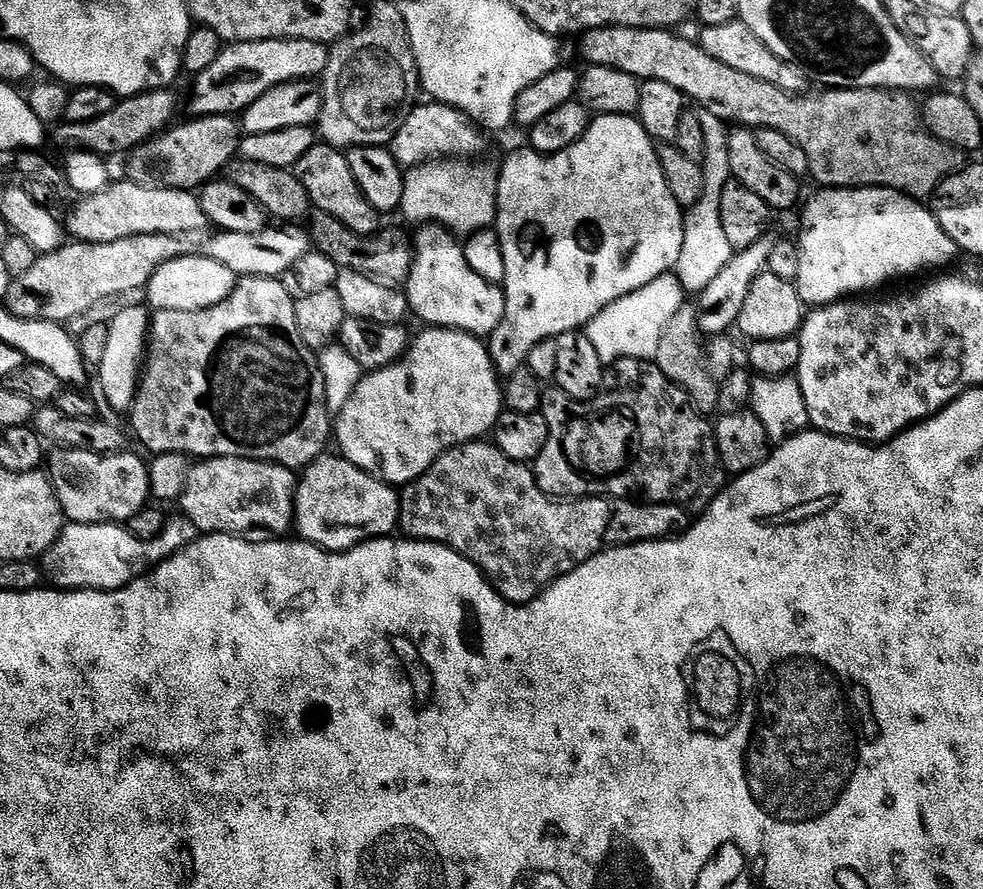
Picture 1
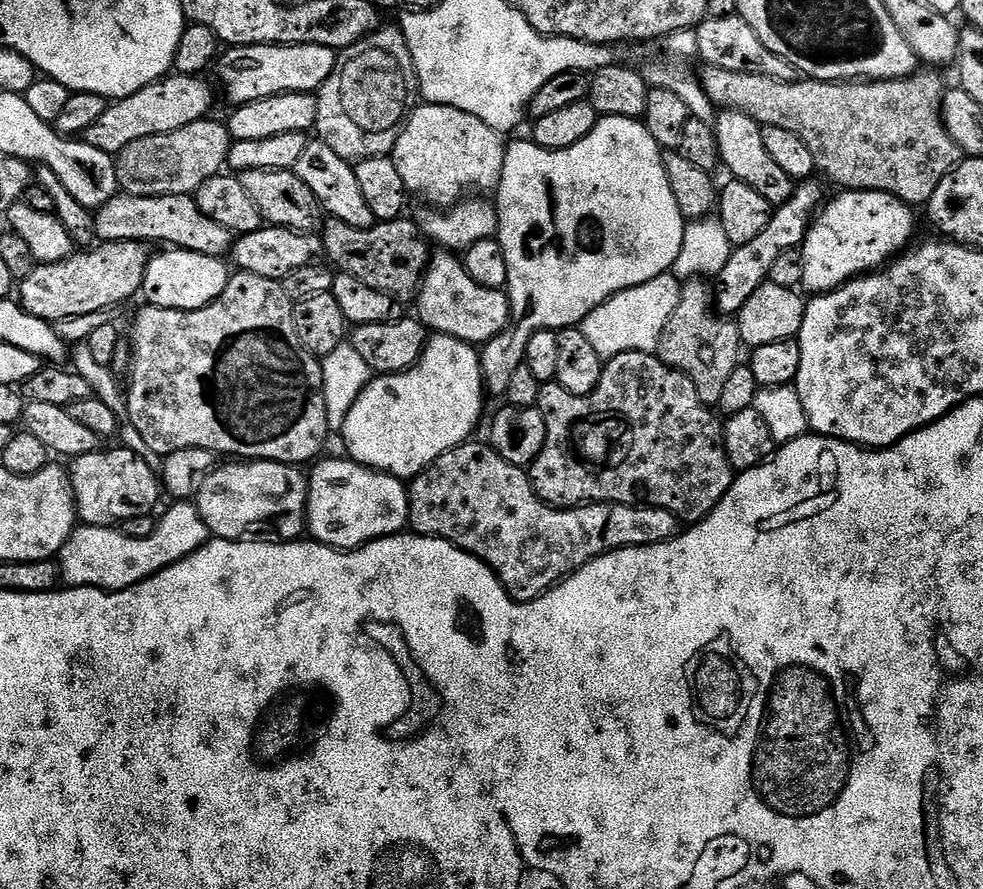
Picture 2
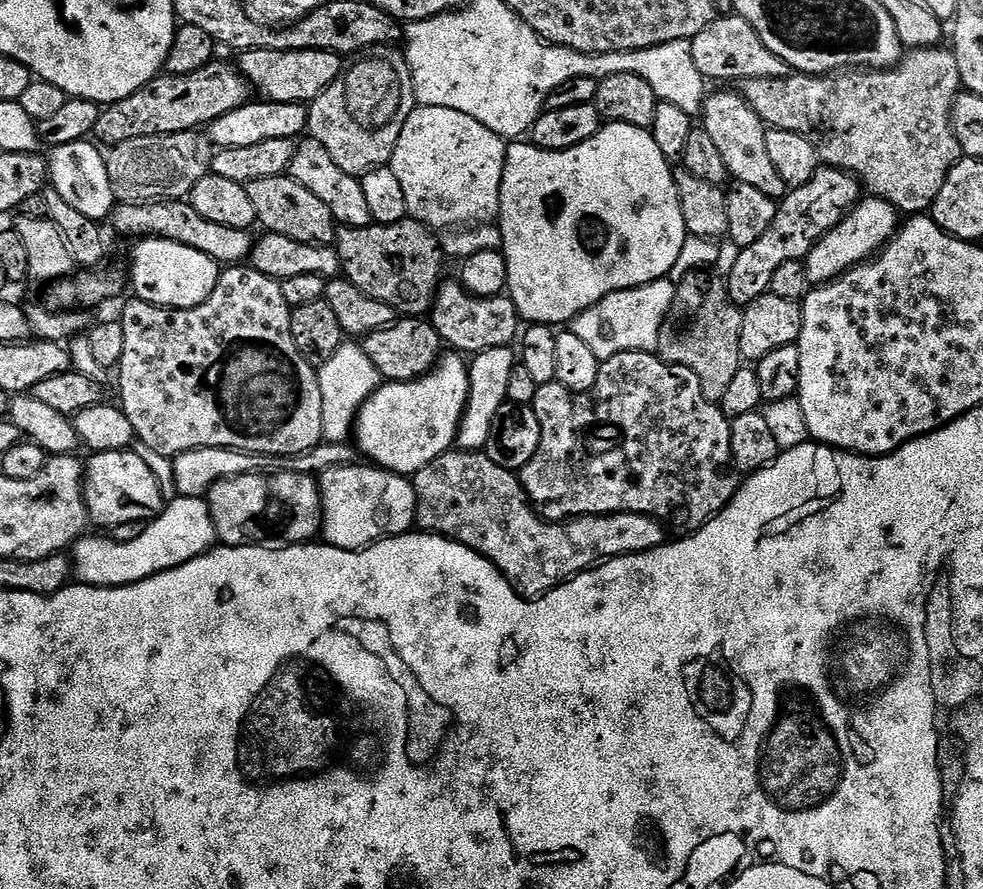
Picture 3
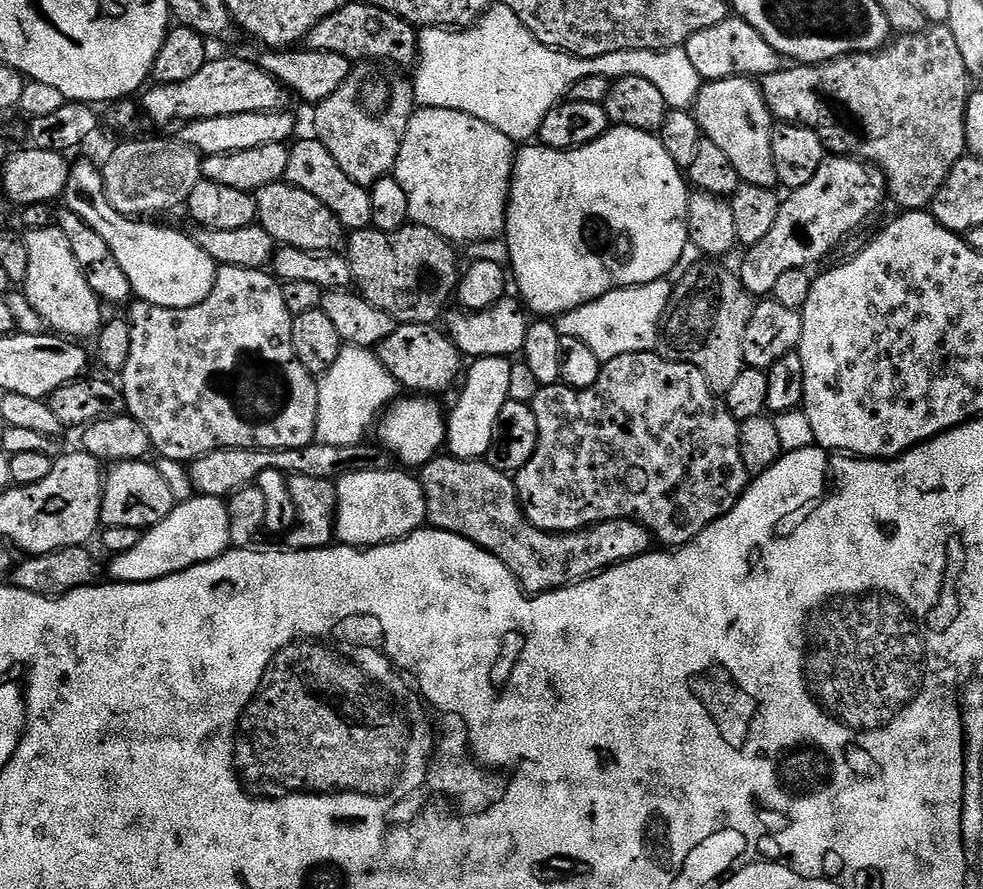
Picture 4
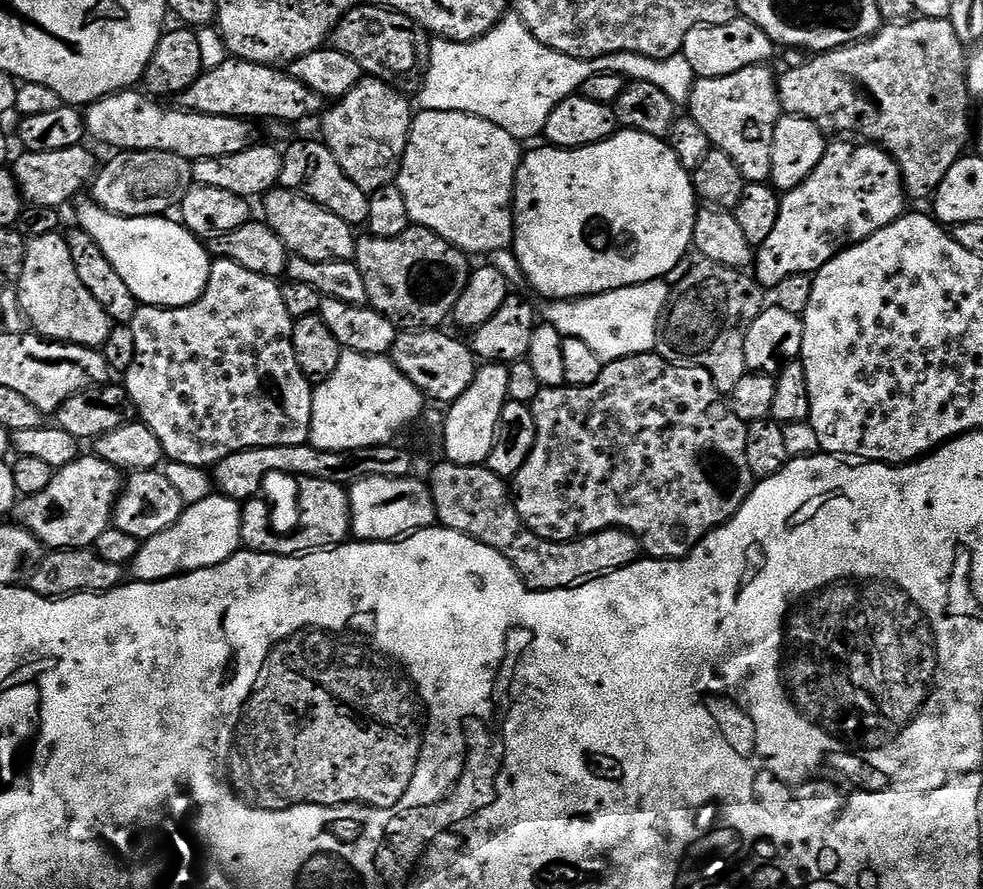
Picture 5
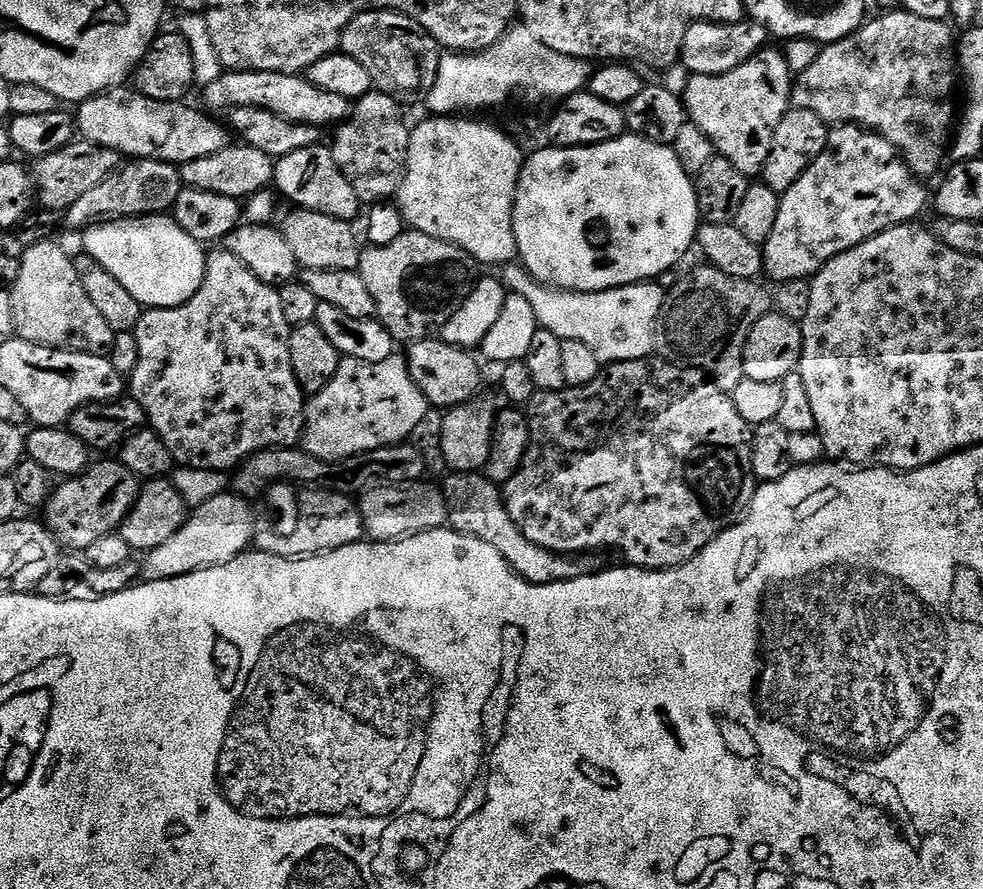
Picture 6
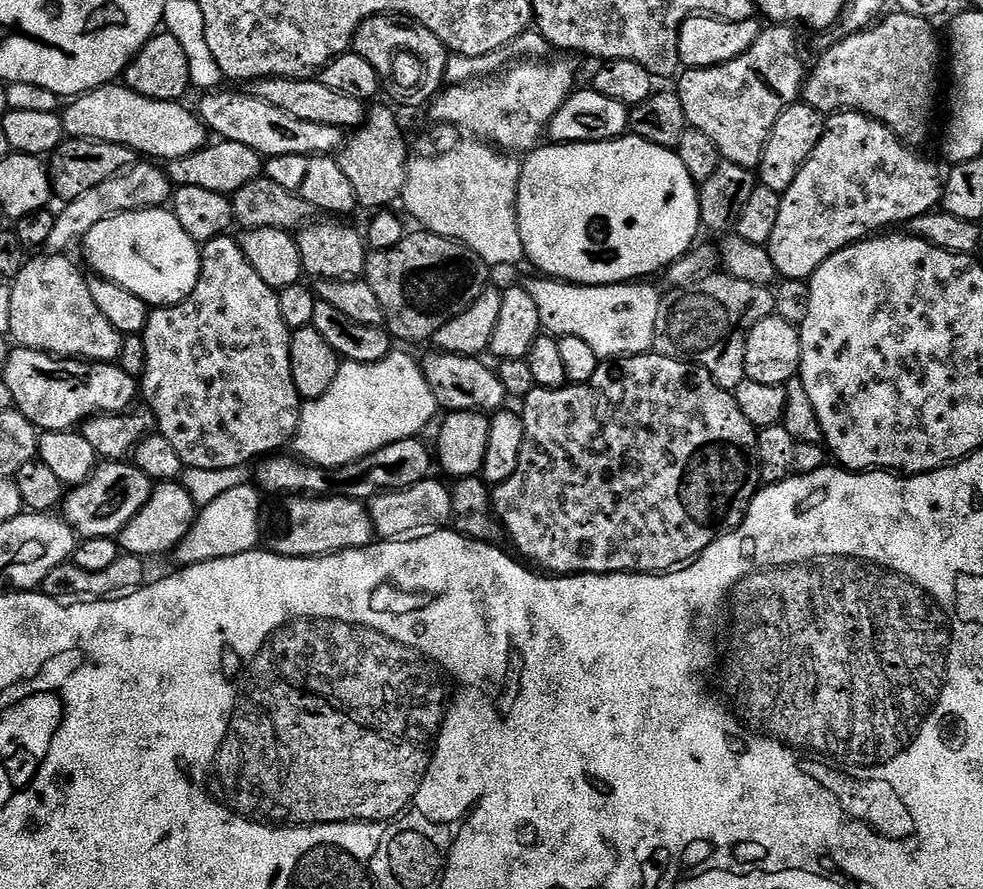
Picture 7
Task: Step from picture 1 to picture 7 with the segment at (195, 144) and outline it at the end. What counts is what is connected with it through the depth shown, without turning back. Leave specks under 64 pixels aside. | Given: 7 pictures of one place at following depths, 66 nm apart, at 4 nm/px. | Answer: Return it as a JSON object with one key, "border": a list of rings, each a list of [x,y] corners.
{"border":[[[137,162],[118,170],[114,178],[106,178],[102,186],[94,186],[94,190],[86,190],[82,198],[74,198],[63,205],[61,212],[55,213],[54,230],[50,233],[46,248],[52,254],[64,254],[72,243],[83,241],[90,230],[111,216],[121,212],[138,212],[142,208],[163,208],[172,199],[174,185],[167,171],[156,162]]]}

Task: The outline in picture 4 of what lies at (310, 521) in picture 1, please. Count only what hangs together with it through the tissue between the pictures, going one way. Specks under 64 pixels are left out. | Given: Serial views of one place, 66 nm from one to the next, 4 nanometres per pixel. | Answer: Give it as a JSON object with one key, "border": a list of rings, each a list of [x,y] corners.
{"border":[[[366,470],[365,472],[351,472],[339,477],[336,485],[336,535],[335,539],[341,545],[349,548],[374,548],[378,544],[390,544],[394,540],[402,540],[412,532],[419,532],[425,527],[426,494],[422,490],[419,479],[407,471],[396,472],[389,470]]]}

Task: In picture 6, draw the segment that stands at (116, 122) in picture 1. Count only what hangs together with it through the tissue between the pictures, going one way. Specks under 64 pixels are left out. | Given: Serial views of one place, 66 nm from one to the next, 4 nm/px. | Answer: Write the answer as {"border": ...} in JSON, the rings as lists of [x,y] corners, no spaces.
{"border":[[[226,70],[214,82],[203,85],[202,92],[204,92],[205,104],[203,107],[216,114],[242,106],[254,106],[258,110],[270,110],[270,114],[278,114],[290,122],[314,126],[321,130],[327,130],[328,127],[331,129],[347,120],[352,105],[351,101],[342,98],[342,94],[333,94],[331,90],[322,90],[314,86],[314,82],[310,82],[307,75],[291,76],[278,74],[274,70],[257,72]]]}

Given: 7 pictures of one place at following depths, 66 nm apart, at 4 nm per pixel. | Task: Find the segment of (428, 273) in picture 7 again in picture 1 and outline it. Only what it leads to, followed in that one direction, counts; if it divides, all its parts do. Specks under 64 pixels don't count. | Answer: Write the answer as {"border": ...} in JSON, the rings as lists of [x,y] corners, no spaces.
{"border":[[[316,210],[311,213],[310,235],[313,249],[326,258],[332,259],[339,268],[358,270],[358,274],[366,274],[366,278],[374,278],[383,284],[393,286],[407,285],[410,266],[412,265],[413,237],[408,236],[400,228],[381,227],[373,236],[363,236],[338,222],[330,214]]]}

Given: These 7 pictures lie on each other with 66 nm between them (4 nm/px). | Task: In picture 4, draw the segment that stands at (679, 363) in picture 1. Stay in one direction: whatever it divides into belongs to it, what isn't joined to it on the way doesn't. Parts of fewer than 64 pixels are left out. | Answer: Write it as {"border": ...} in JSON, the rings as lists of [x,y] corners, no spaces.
{"border":[[[701,262],[693,266],[690,274],[686,274],[686,278],[675,281],[672,289],[672,301],[668,303],[667,310],[664,311],[664,317],[660,320],[660,338],[659,347],[662,349],[663,355],[670,360],[679,360],[682,364],[693,364],[698,370],[702,370],[702,374],[706,378],[708,388],[713,394],[723,394],[730,390],[730,386],[737,380],[738,374],[742,374],[742,370],[746,367],[744,355],[742,354],[742,338],[746,334],[746,326],[752,317],[752,309],[754,307],[754,298],[742,286],[739,275],[735,271],[732,272],[728,268],[723,268],[720,262]]]}

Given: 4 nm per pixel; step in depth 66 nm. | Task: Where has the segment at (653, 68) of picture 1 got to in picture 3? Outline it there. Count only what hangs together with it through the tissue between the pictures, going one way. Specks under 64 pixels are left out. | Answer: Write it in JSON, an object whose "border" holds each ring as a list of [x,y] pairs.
{"border":[[[937,46],[935,48],[914,48],[911,49],[901,59],[900,63],[893,68],[882,68],[879,70],[841,70],[835,74],[825,74],[822,76],[809,76],[807,74],[789,74],[782,78],[750,78],[743,81],[742,95],[748,104],[768,128],[777,128],[778,130],[794,130],[794,134],[808,136],[810,142],[820,155],[821,165],[829,168],[841,168],[844,172],[850,172],[865,189],[868,188],[873,197],[878,200],[884,200],[887,204],[893,204],[900,214],[924,214],[931,209],[934,198],[938,198],[938,190],[942,190],[942,182],[946,182],[946,174],[962,158],[960,143],[952,129],[952,118],[950,108],[947,103],[939,104],[932,100],[929,104],[924,104],[924,88],[956,88],[961,87],[960,75],[958,74],[958,58],[954,58],[951,47]]]}

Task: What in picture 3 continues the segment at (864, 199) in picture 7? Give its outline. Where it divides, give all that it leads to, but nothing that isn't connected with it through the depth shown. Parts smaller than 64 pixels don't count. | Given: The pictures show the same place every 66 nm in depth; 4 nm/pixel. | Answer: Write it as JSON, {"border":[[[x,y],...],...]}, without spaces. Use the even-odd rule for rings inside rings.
{"border":[[[821,166],[806,182],[806,186],[789,191],[783,200],[779,201],[774,222],[770,222],[770,230],[754,242],[754,246],[746,246],[735,254],[736,261],[732,269],[726,272],[728,293],[736,304],[746,306],[765,295],[771,289],[774,270],[782,266],[782,262],[795,260],[807,261],[810,250],[838,222],[851,212],[862,199],[862,185],[850,172],[841,168]],[[861,192],[861,193],[860,193]]]}

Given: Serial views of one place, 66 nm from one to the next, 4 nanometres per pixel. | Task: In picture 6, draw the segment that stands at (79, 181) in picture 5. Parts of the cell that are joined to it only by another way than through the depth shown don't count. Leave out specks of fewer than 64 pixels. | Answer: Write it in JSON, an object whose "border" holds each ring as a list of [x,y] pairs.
{"border":[[[77,138],[62,150],[58,150],[49,156],[41,156],[35,161],[34,188],[38,193],[39,203],[54,213],[67,213],[68,208],[74,206],[74,202],[78,202],[78,198],[82,198],[82,194],[88,193],[89,190],[94,190],[94,186],[98,186],[98,182],[102,182],[102,178],[106,178],[110,173],[116,171],[121,163],[122,157],[120,153],[92,144],[88,140]]]}

